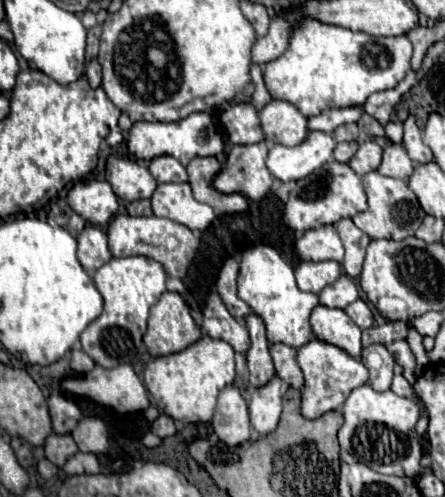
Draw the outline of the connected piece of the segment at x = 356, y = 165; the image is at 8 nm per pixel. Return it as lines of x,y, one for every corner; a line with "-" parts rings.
364,140
358,146
358,152
354,154
354,158
350,160
350,168
358,176
364,176
364,174
376,170
380,166
380,160
382,160
382,148
374,140

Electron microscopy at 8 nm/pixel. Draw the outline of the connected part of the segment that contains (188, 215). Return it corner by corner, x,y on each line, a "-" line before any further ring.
158,184
150,198
156,216
176,220
190,230
206,230
214,222
214,210
192,196
188,184

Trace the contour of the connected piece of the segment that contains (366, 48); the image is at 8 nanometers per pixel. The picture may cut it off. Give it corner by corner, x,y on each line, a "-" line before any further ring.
306,18
294,30
288,50
264,66
264,82
276,100
292,102
310,118
328,108
362,106
370,94
396,88
410,70
410,56
408,36
370,36

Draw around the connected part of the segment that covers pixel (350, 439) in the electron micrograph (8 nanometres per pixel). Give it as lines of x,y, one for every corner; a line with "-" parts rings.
370,384
356,388
344,402
344,426
338,432
340,448
374,472
418,478
422,446
416,434
420,410
412,398
398,396
392,390
374,392

